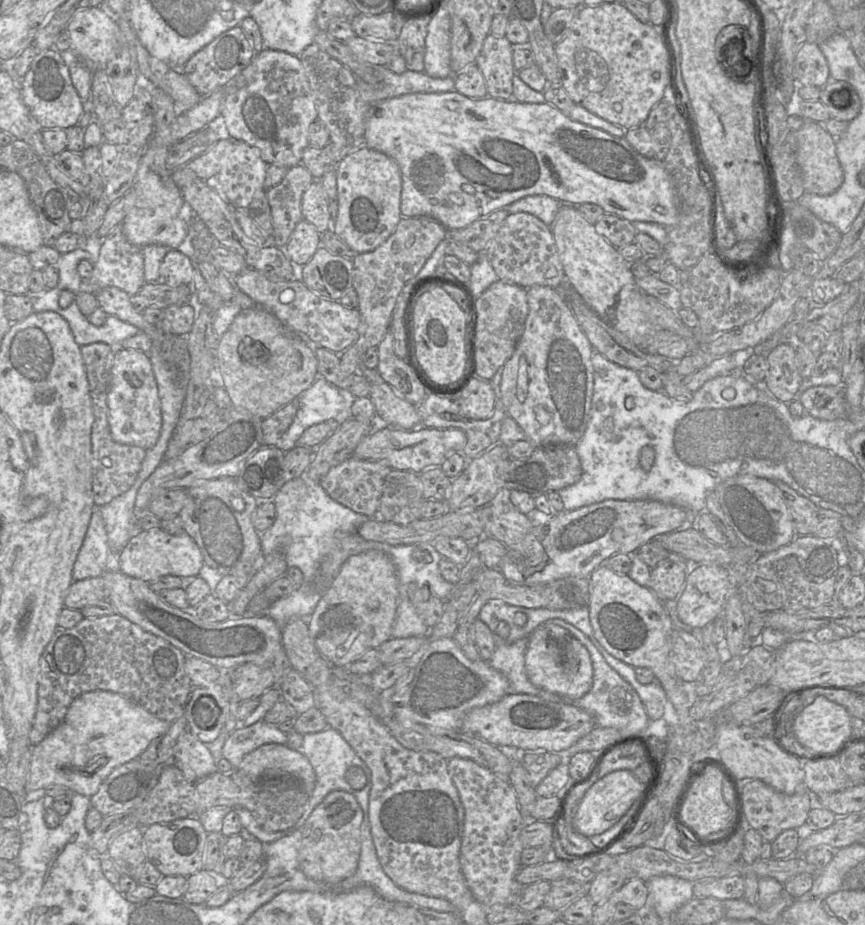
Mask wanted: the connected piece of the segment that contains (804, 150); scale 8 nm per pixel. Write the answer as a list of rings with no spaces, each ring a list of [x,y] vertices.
[[[804,119],[797,132],[796,161],[805,192],[826,196],[834,193],[843,183],[844,174],[836,153],[836,139],[819,122]]]

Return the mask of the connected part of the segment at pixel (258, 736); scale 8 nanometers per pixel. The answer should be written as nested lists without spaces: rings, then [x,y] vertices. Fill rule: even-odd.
[[[260,720],[250,726],[238,725],[238,727],[229,734],[223,746],[222,755],[232,764],[234,768],[233,771],[237,771],[240,763],[247,754],[264,744],[286,744],[287,740],[288,733],[282,732],[277,725],[267,723],[264,720]]]

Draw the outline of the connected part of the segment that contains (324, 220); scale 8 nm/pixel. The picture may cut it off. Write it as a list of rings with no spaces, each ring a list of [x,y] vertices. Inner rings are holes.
[[[313,180],[303,193],[301,210],[303,219],[312,224],[319,234],[332,229],[328,197],[320,180]]]

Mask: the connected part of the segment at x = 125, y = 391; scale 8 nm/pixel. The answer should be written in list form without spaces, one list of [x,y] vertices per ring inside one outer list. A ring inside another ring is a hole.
[[[117,347],[107,394],[108,424],[119,444],[149,450],[155,446],[162,427],[161,404],[148,353]]]

